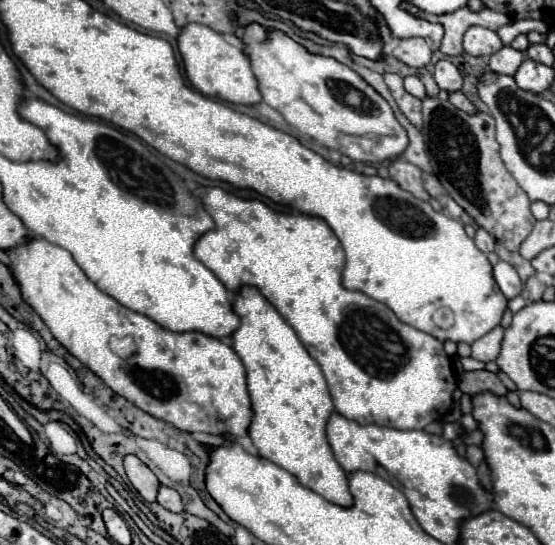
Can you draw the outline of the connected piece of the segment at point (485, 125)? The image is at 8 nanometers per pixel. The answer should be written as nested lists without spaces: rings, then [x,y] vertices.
[[[438,97],[422,99],[422,117],[422,135],[428,147],[428,157],[442,187],[482,229],[496,237],[496,241],[508,251],[518,251],[522,241],[530,235],[536,219],[530,213],[528,195],[524,195],[500,159],[494,137],[494,119],[486,113],[466,115],[450,101]]]

